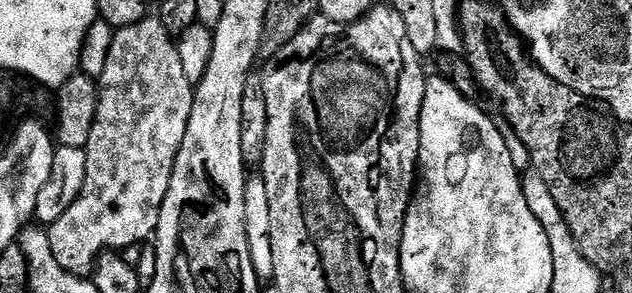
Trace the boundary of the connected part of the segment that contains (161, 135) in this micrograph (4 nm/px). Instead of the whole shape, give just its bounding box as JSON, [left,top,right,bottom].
[49,17,195,277]

